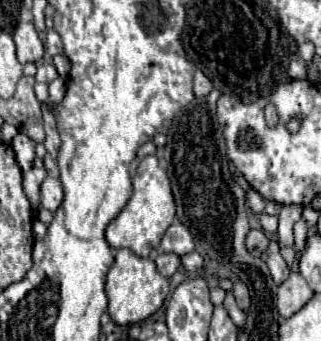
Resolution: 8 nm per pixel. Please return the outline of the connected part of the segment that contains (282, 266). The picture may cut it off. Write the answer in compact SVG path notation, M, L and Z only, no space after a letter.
M272 241L272 243L268 245L268 259L266 259L266 263L268 263L270 275L272 275L272 279L274 279L274 283L276 283L276 285L280 285L280 283L284 283L284 281L288 279L290 269L288 269L286 261L282 259L280 249L278 249L278 243L276 243L276 241Z

